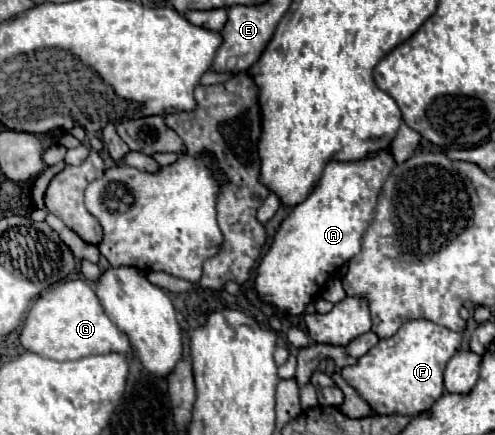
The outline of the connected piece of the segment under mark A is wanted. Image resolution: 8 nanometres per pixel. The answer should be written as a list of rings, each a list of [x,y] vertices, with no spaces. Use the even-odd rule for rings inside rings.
[[[390,150],[358,162],[330,162],[314,192],[280,224],[268,252],[256,270],[254,290],[260,300],[282,314],[300,316],[322,290],[328,276],[360,252],[362,234],[372,220],[378,192],[394,168]]]

